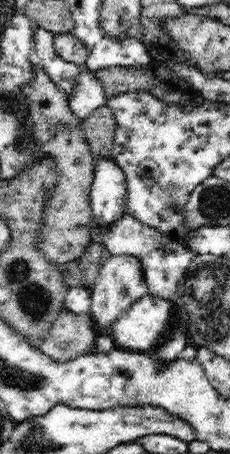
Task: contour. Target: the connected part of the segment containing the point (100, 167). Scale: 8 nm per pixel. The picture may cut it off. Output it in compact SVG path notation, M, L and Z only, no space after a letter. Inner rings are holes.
M98 157L90 188L92 216L101 225L110 225L125 213L128 184L124 169L112 157Z

